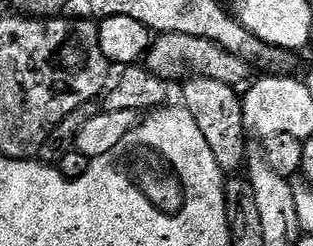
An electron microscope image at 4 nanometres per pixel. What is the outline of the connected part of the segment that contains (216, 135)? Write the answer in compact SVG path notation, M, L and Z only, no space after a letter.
M205 77L187 78L183 85L183 108L188 109L190 115L194 115L198 131L202 131L214 159L218 159L218 167L223 169L225 174L235 174L239 170L236 168L239 165L241 168L246 161L246 140L244 141L246 133L241 128L244 124L244 102L241 94L231 85Z

